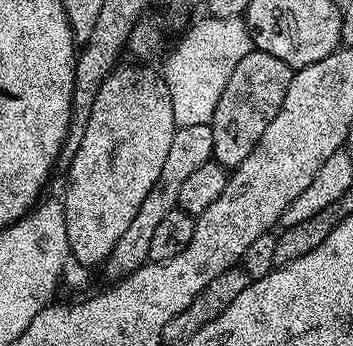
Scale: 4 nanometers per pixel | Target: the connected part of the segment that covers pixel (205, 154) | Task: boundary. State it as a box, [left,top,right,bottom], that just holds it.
[102,123,214,281]

